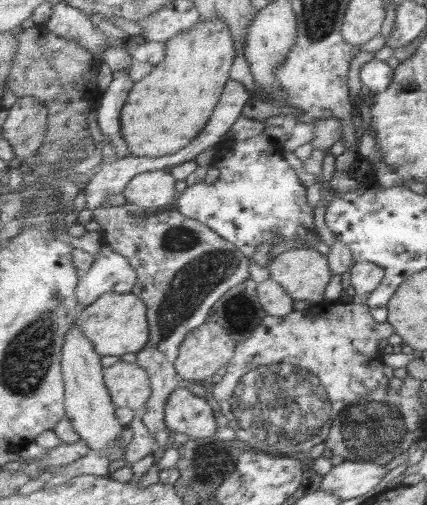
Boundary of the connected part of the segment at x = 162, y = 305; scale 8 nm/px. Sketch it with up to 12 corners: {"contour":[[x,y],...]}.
{"contour":[[99,207],[105,242],[138,272],[152,388],[142,422],[166,450],[189,333],[251,257],[177,208]]}

